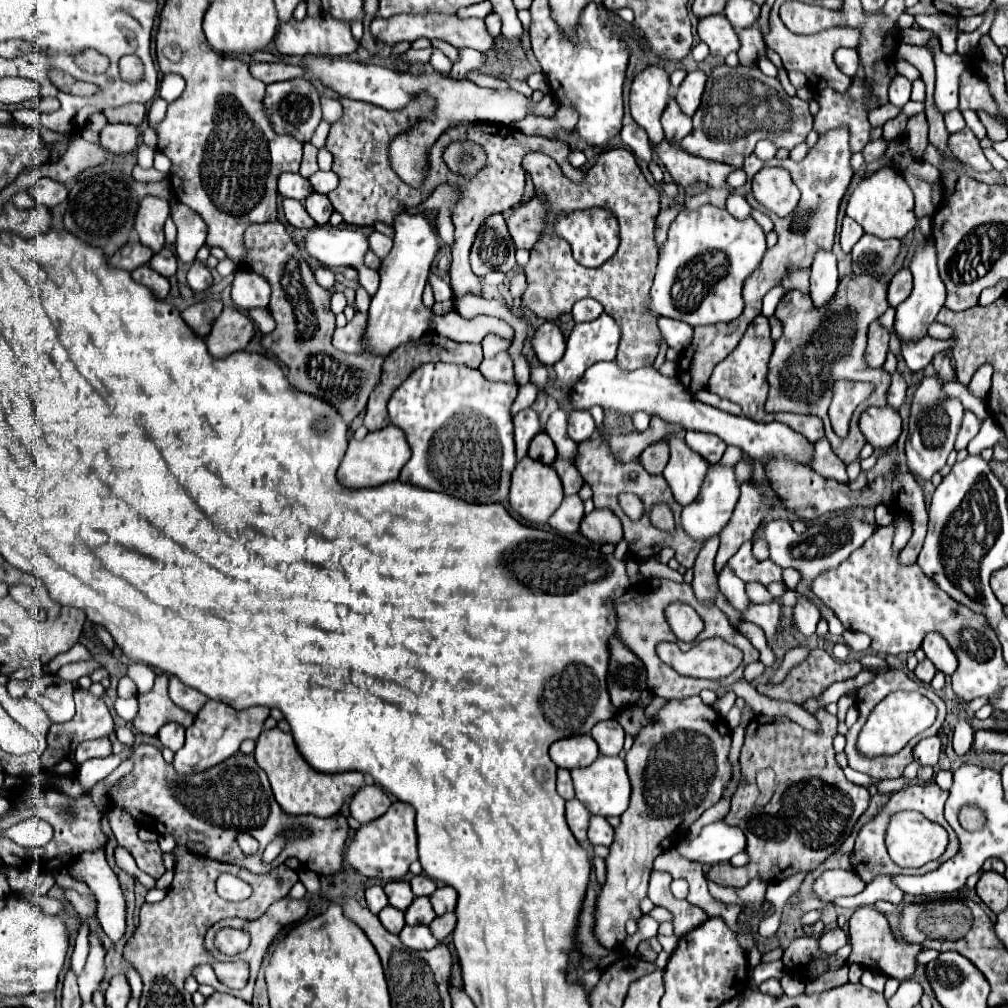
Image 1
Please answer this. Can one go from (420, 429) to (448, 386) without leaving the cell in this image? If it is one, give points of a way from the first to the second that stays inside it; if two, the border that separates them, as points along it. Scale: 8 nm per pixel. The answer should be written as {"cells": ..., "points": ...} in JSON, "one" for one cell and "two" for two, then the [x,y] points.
{"cells":"one","points":[[420,426],[435,425]]}

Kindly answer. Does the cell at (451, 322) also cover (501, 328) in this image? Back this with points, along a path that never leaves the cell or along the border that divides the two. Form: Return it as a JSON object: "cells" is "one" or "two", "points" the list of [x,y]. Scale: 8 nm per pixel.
{"cells":"one","points":[[476,328]]}

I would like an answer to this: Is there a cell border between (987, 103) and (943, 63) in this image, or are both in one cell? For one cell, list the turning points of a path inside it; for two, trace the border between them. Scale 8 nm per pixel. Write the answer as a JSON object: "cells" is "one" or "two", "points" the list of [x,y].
{"cells":"two","points":[[958,109],[958,89],[960,77],[961,74],[967,70]]}

